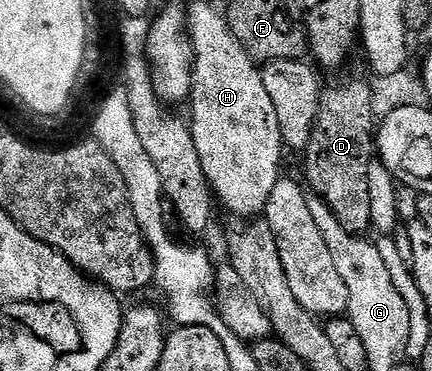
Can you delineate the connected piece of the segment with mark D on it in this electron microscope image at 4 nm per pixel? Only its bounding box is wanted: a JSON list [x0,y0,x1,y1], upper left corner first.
[303,78,375,235]

